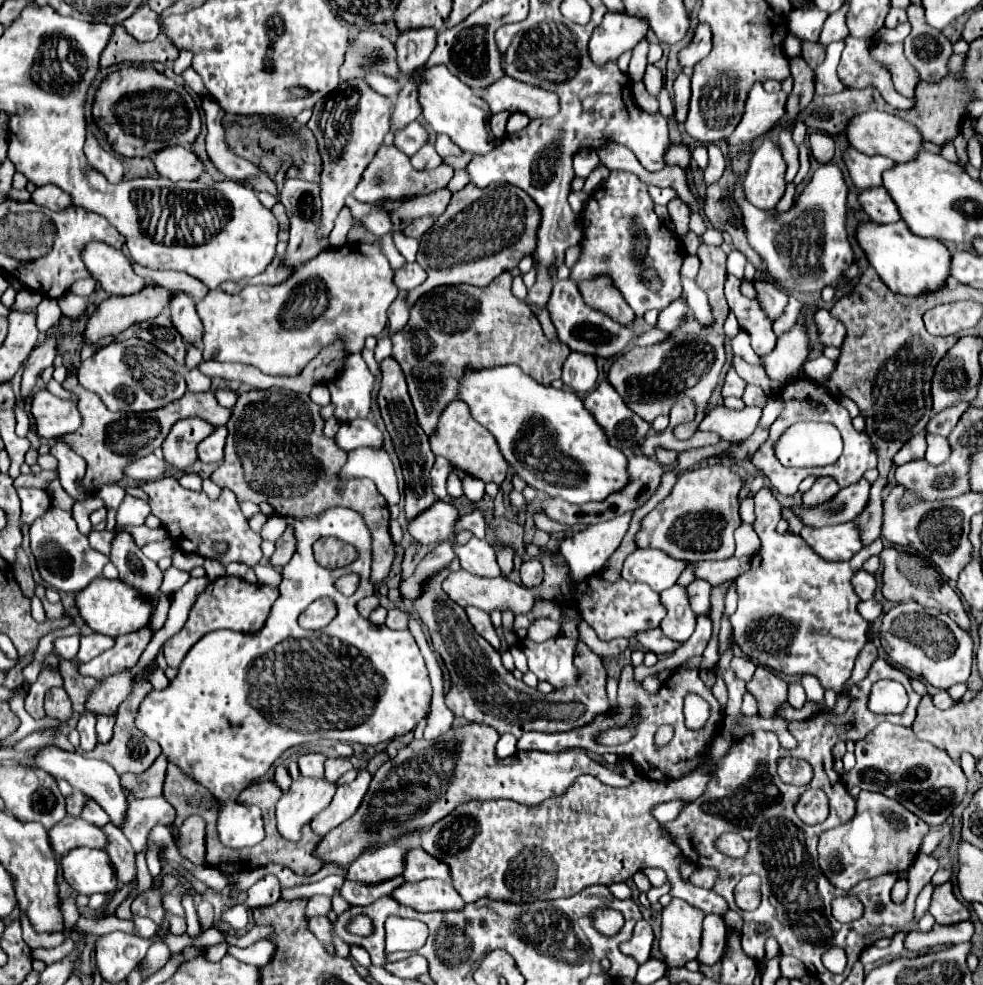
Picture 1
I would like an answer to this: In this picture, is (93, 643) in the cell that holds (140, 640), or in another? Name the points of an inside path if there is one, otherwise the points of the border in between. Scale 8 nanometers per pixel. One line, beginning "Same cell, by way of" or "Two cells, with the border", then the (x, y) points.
Two cells, with the border (80, 663), (88, 663), (95, 657), (98, 657), (101, 653), (107, 651), (107, 649), (113, 647), (114, 638)

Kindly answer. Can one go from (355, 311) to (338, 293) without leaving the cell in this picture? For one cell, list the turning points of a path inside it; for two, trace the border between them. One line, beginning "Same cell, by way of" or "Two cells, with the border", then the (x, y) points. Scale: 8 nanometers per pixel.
Same cell, by way of (349, 302)

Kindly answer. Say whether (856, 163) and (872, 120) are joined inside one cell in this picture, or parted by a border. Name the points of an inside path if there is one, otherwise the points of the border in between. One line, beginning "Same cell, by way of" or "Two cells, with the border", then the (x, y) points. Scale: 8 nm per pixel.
Two cells, with the border (850, 148), (855, 148), (857, 151), (860, 151), (865, 155), (888, 157), (890, 160), (896, 161), (898, 164)

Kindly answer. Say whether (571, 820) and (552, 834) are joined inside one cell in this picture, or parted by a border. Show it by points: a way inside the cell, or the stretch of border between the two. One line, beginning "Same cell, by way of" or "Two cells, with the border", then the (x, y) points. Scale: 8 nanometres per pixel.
Same cell, by way of (568, 836)

